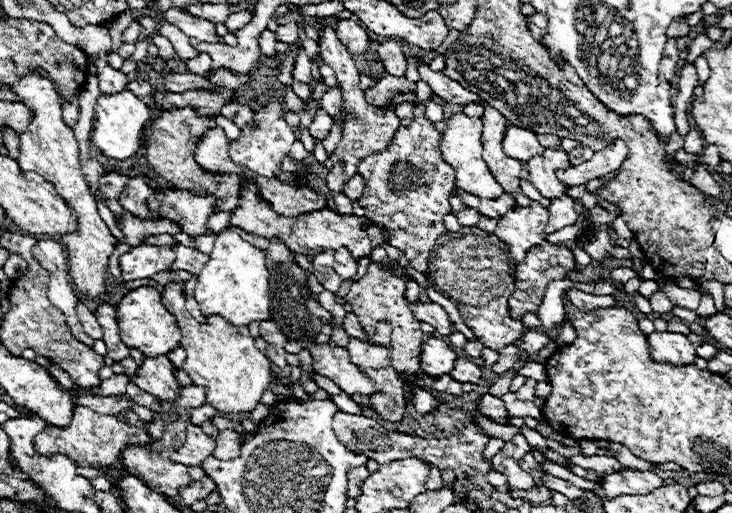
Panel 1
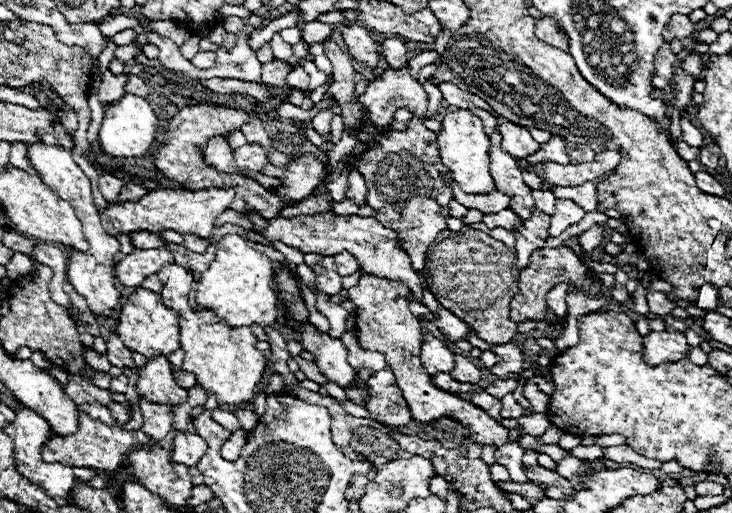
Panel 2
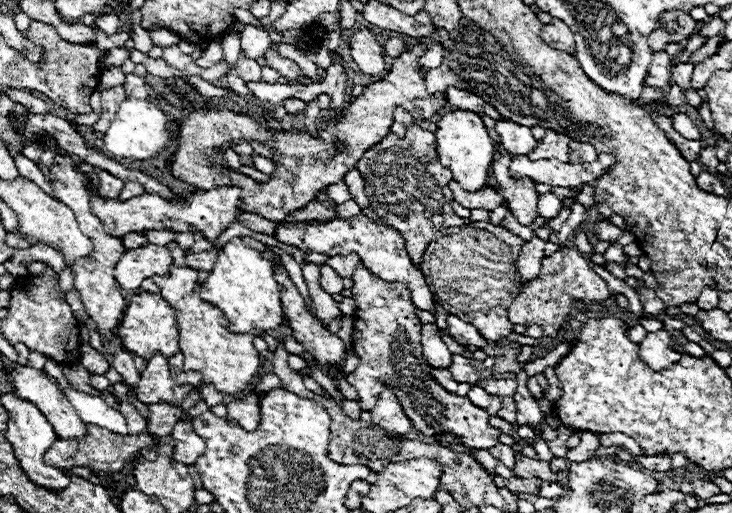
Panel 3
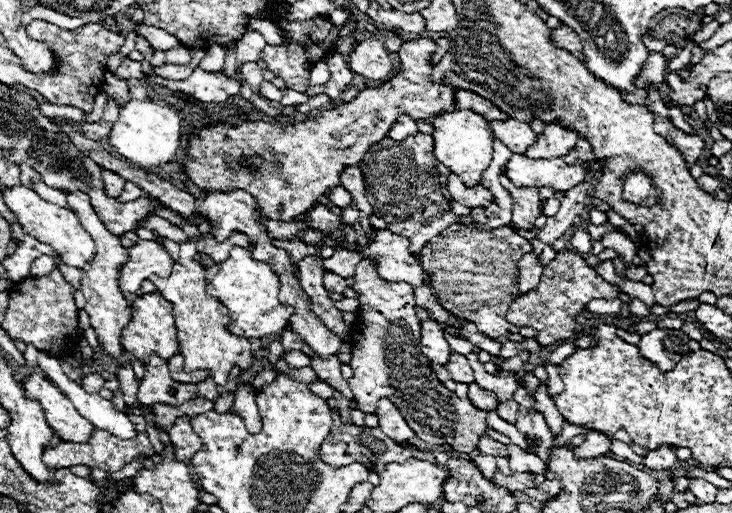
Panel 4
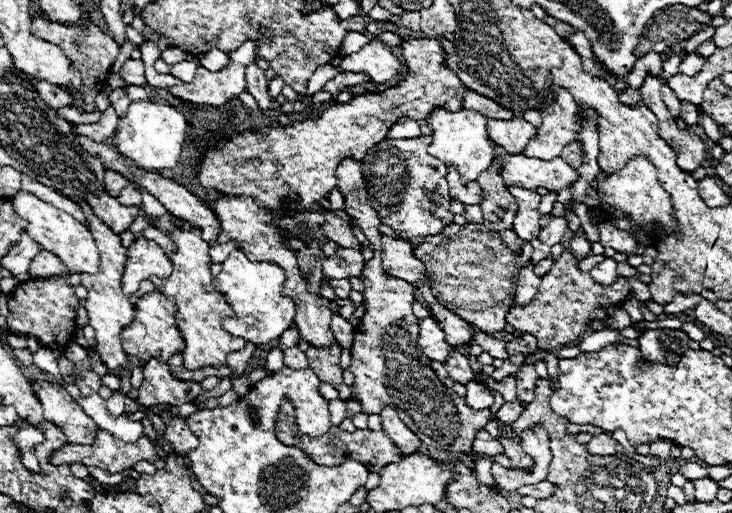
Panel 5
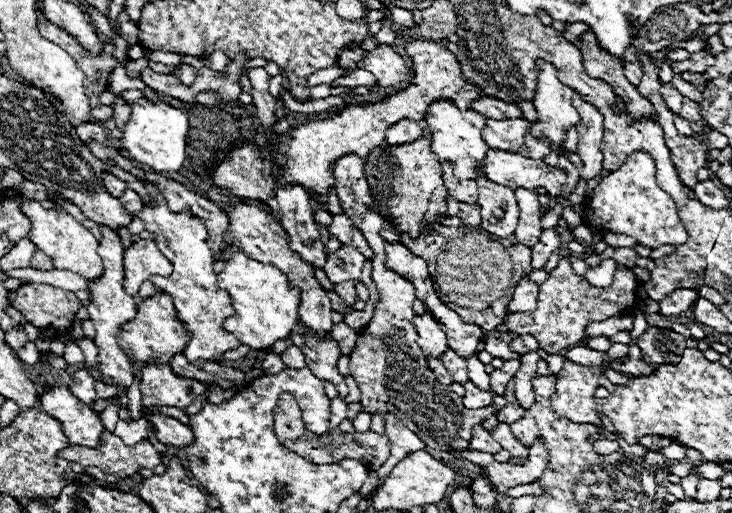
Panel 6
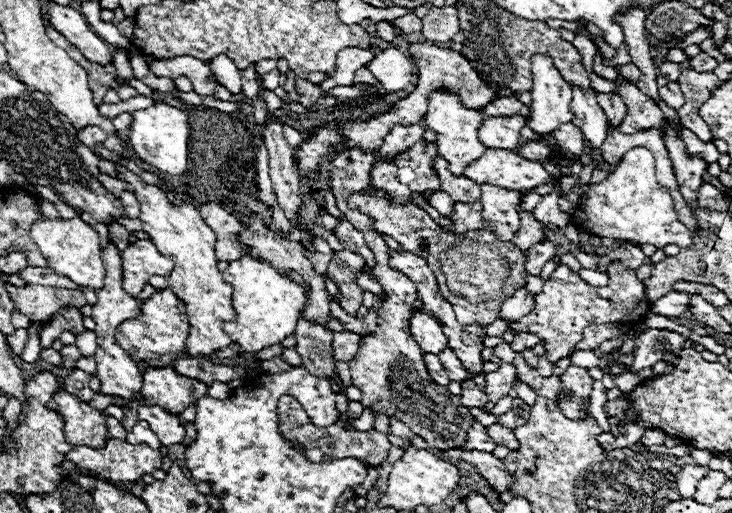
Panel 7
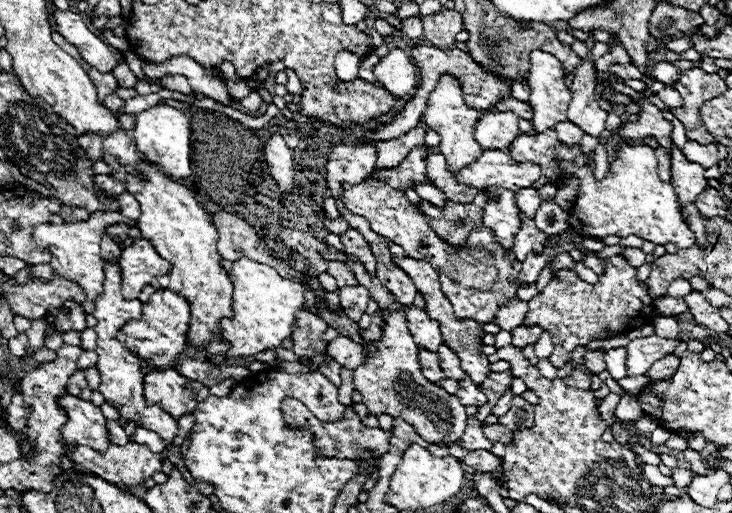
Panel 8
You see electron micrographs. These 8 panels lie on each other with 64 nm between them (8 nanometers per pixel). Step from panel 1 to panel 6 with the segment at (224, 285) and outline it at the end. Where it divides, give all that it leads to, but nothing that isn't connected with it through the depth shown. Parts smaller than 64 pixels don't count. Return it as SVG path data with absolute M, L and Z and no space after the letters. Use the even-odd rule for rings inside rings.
M234 252L224 270L218 274L218 288L228 290L234 308L234 316L232 320L224 322L224 330L232 332L242 344L248 344L252 350L262 350L276 340L286 338L298 324L300 290L290 290L288 278L276 266L250 260L244 252Z

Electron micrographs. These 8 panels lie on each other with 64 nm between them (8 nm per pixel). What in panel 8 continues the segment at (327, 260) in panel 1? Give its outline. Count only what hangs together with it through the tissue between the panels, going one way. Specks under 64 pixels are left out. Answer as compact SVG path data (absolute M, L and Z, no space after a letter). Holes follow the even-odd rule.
M344 286L340 288L340 306L344 310L344 314L358 322L362 312L366 310L366 304L368 304L368 290L364 286Z

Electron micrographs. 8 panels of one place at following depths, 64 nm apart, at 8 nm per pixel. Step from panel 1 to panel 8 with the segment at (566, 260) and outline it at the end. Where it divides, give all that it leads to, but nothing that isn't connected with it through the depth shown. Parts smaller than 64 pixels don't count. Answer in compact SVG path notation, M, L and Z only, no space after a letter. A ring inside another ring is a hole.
M610 256L604 260L606 272L600 276L600 284L586 284L578 278L574 270L558 270L544 290L528 302L528 316L524 326L540 326L550 332L554 350L548 356L552 366L560 368L570 360L576 346L588 344L602 330L612 330L616 334L626 334L628 330L646 324L646 310L652 316L652 298L644 282L636 280L636 268L632 268L622 256Z

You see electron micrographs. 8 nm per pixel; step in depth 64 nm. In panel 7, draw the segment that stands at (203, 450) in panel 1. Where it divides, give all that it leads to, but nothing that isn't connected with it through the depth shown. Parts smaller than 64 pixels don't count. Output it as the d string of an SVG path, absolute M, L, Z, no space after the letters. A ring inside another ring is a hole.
M140 404L138 420L148 420L150 428L156 432L158 440L164 446L182 444L184 438L186 438L186 428L182 426L182 422L176 416L168 414L160 406L144 406L144 404Z

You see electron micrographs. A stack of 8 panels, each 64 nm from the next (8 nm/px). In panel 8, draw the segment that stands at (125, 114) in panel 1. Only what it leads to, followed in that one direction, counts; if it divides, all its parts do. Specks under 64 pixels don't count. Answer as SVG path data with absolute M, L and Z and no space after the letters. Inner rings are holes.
M156 104L136 114L136 126L132 130L136 148L154 164L162 166L162 172L174 180L192 176L190 168L190 118L172 106Z

